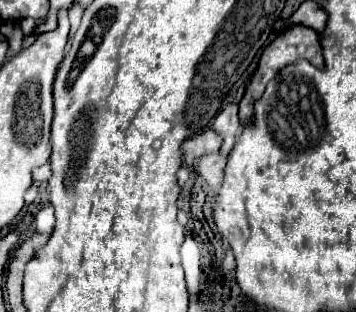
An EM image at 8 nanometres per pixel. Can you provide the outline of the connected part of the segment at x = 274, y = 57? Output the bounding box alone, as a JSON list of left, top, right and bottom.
[239,24,325,126]

